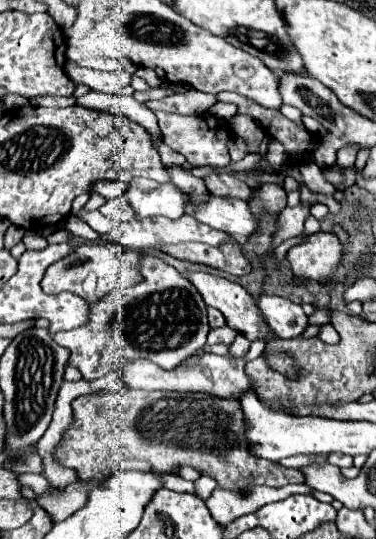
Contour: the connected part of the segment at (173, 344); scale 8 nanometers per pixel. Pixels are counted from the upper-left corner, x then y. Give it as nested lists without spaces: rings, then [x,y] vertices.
[[[149,253],[139,257],[137,269],[143,275],[141,283],[129,287],[127,291],[111,291],[109,295],[105,295],[103,299],[99,299],[89,307],[89,321],[85,325],[53,335],[55,343],[71,351],[69,363],[81,371],[83,379],[97,379],[107,375],[109,371],[115,371],[117,367],[121,367],[121,359],[141,357],[157,363],[159,367],[173,369],[175,365],[179,365],[183,359],[197,353],[205,345],[205,339],[209,333],[207,305],[201,299],[201,295],[197,295],[197,289],[193,287],[193,283],[189,283],[189,279],[183,277],[175,267],[171,267],[163,259]]]

